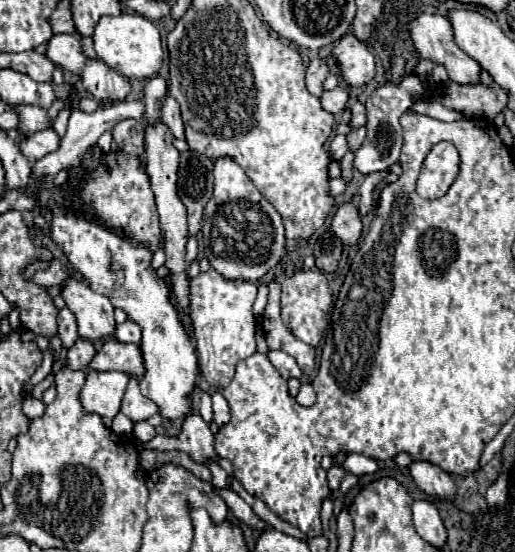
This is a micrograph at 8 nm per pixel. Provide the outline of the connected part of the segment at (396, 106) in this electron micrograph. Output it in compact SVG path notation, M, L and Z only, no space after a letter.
M407 75L401 85L383 85L383 87L377 87L369 95L369 99L365 101L367 137L365 137L363 145L359 147L359 151L355 153L355 169L357 171L361 171L363 175L369 175L375 171L387 171L389 165L399 161L399 153L401 153L401 145L403 145L403 129L399 125L399 117L403 111L407 111L411 107L415 93L429 93L431 87L433 87L431 79Z

